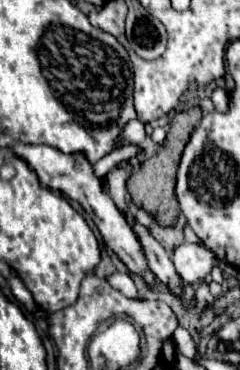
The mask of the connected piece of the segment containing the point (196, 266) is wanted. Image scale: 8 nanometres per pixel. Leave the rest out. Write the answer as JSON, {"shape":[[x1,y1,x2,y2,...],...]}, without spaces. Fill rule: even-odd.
{"shape":[[182,243,180,247,176,247,172,261,186,283,202,281,218,265,214,251,200,243]]}

